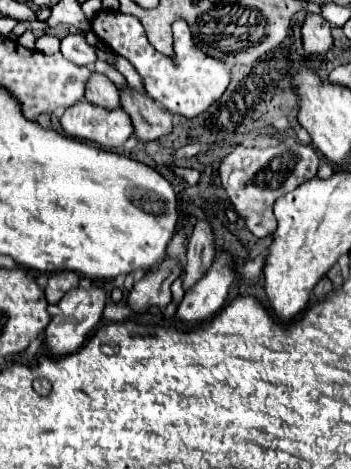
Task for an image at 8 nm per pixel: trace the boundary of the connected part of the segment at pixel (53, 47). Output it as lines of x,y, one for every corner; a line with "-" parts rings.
39,36
35,40
35,50
43,54
55,54
59,52
59,38
57,36

